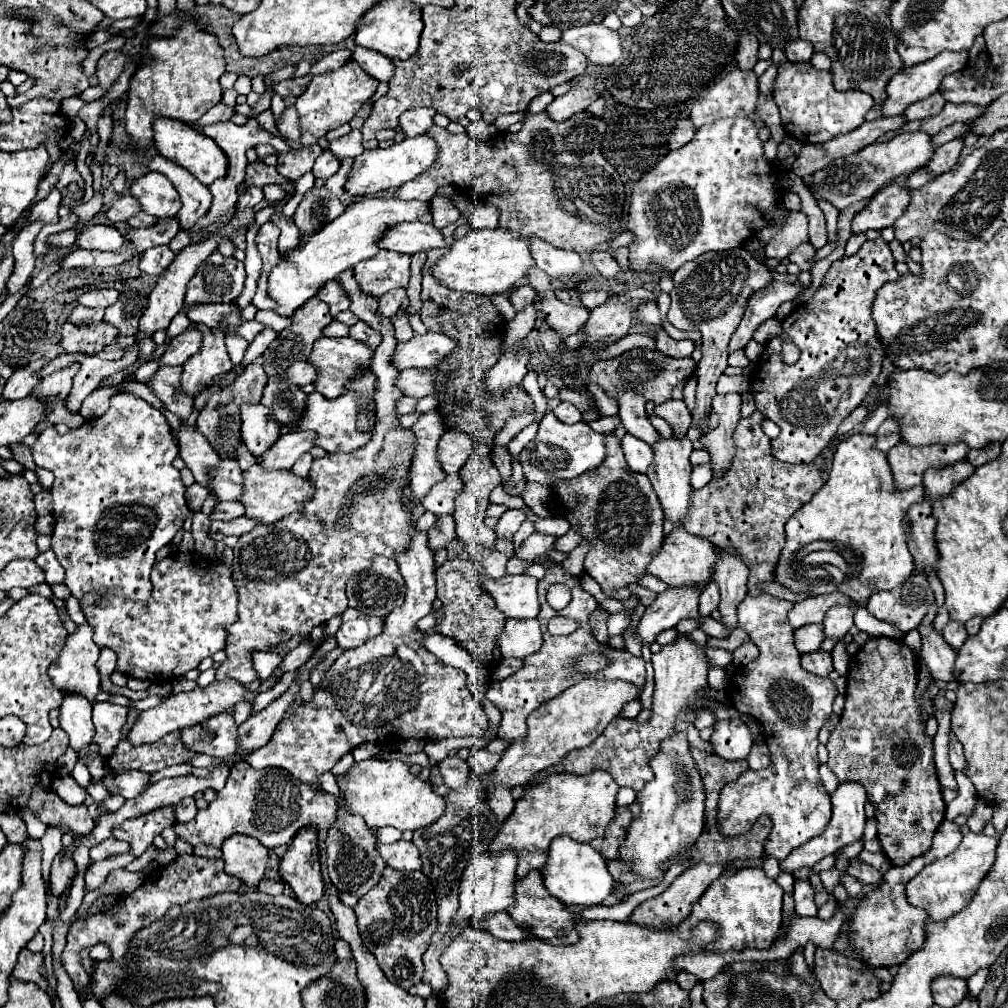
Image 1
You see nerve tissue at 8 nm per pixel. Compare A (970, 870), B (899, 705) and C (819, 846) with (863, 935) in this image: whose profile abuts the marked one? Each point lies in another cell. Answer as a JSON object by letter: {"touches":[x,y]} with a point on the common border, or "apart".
{"A":{"touches":[918,873]},"B":{"touches":[923,853]},"C":"apart"}

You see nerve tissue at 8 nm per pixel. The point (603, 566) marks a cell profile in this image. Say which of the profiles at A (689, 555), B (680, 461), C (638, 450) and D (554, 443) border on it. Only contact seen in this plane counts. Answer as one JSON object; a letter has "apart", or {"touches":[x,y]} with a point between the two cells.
{"A":{"touches":[654,555]},"B":{"touches":[656,495]},"C":{"touches":[627,464]},"D":{"touches":[587,470]}}

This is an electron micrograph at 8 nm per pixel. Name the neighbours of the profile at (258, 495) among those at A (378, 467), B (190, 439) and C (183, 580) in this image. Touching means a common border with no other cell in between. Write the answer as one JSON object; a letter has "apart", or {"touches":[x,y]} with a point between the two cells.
{"A":{"touches":[300,509]},"B":"apart","C":"apart"}

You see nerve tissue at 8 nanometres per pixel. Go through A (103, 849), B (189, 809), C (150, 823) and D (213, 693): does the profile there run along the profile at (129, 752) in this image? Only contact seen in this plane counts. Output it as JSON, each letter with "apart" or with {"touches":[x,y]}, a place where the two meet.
{"A":"apart","B":"apart","C":"apart","D":{"touches":[146,742]}}

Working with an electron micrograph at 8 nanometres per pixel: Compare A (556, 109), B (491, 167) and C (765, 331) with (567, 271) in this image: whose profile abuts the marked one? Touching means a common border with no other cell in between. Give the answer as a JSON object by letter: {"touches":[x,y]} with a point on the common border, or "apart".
{"A":"apart","B":{"touches":[558,247]},"C":"apart"}

